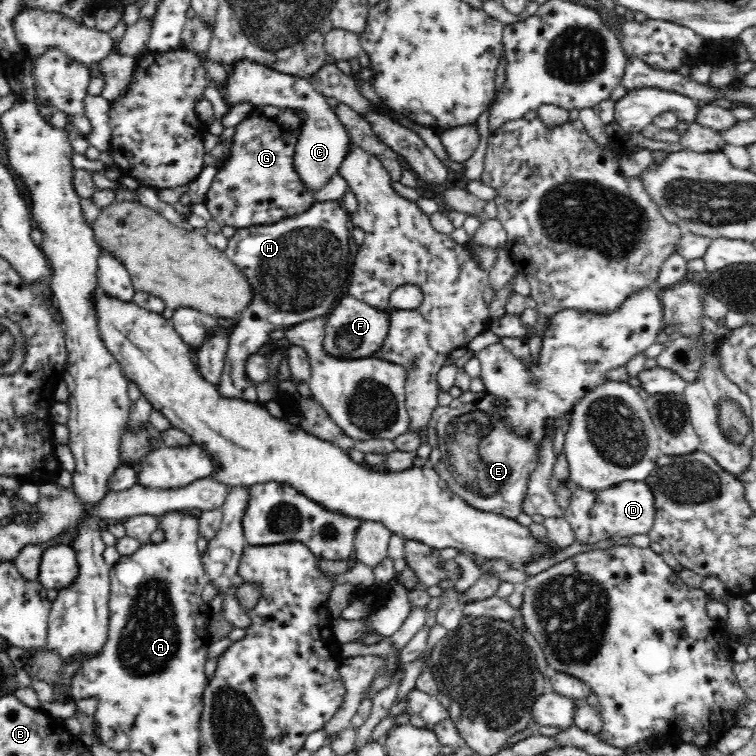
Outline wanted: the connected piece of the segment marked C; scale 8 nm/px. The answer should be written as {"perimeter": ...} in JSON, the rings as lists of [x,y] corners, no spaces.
{"perimeter":[[[238,61],[238,64],[229,70],[228,86],[222,90],[221,94],[226,99],[225,102],[230,105],[229,108],[248,102],[255,107],[272,106],[305,112],[304,130],[294,146],[292,162],[300,177],[300,183],[306,187],[306,190],[312,193],[319,191],[337,172],[342,158],[346,156],[350,145],[353,144],[333,108],[326,103],[323,94],[310,80],[286,76],[252,61]]]}

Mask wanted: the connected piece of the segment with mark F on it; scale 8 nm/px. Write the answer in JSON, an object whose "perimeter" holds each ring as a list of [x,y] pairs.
{"perimeter":[[[346,293],[326,316],[324,350],[340,361],[372,357],[384,346],[389,326],[389,310],[380,310]]]}

